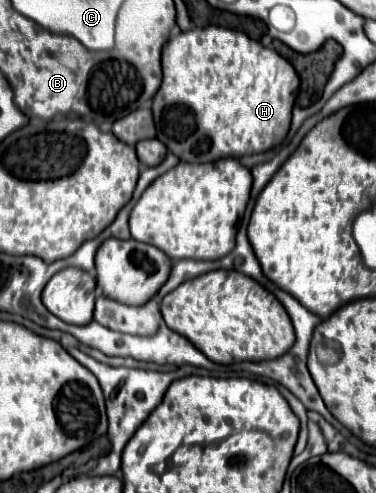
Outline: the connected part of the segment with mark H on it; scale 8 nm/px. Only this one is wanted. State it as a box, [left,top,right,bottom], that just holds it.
[153,27,299,163]

